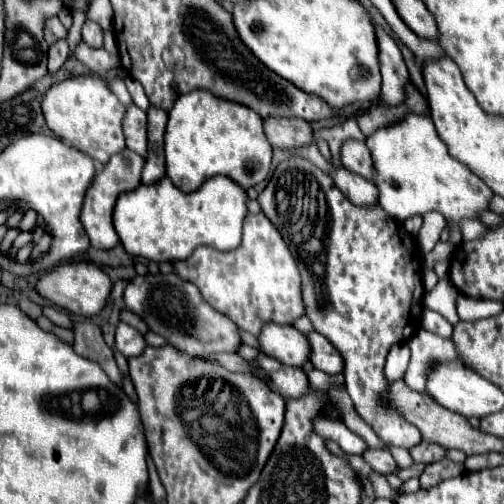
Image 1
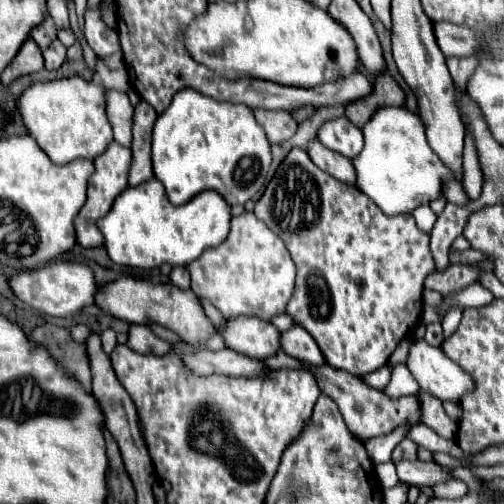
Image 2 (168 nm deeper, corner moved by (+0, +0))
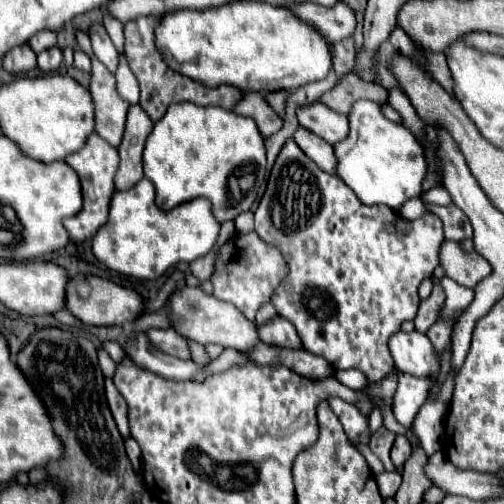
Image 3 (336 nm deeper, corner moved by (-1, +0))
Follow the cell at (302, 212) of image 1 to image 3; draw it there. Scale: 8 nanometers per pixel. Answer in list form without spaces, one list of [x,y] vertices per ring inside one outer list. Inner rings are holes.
[[[289,139],[283,145],[283,149],[281,149],[281,153],[279,153],[279,157],[277,157],[273,169],[271,169],[265,195],[261,197],[261,203],[259,203],[257,211],[255,211],[255,231],[261,235],[261,239],[265,239],[267,243],[279,247],[281,253],[283,253],[283,257],[289,263],[289,275],[283,279],[283,283],[275,291],[271,303],[275,305],[275,309],[277,309],[277,313],[281,317],[289,319],[297,327],[297,333],[299,333],[299,337],[303,341],[303,347],[307,351],[311,351],[313,355],[321,355],[323,359],[327,359],[335,369],[359,369],[359,371],[363,371],[369,377],[369,383],[381,381],[393,369],[393,365],[395,365],[393,357],[389,355],[389,347],[387,347],[389,345],[389,337],[395,335],[401,329],[403,321],[409,321],[409,319],[413,319],[417,315],[417,307],[419,307],[417,289],[419,289],[421,281],[427,279],[427,277],[431,277],[433,269],[439,265],[439,249],[441,249],[441,241],[445,241],[441,219],[431,213],[431,215],[427,215],[423,219],[407,221],[399,213],[395,215],[395,211],[389,209],[389,207],[377,207],[377,205],[369,207],[369,205],[361,203],[357,199],[357,195],[353,195],[353,191],[349,191],[349,187],[345,187],[345,183],[341,183],[341,179],[337,179],[337,175],[329,175],[329,173],[321,171],[297,147],[297,143],[293,143],[293,139]]]

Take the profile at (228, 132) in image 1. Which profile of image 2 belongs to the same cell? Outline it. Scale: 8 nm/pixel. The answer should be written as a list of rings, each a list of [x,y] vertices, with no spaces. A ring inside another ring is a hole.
[[[178,91],[172,107],[154,123],[152,169],[174,205],[182,205],[208,189],[220,193],[230,207],[244,205],[262,189],[270,161],[270,143],[248,107],[216,103],[196,95],[196,91]]]

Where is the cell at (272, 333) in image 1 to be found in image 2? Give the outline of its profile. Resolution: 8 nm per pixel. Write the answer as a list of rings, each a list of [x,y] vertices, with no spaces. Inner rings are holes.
[[[250,315],[226,319],[216,331],[222,335],[228,349],[254,359],[266,359],[280,349],[280,331],[270,321]]]

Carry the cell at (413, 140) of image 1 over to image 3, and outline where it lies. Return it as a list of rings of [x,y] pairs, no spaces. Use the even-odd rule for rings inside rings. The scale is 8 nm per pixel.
[[[359,101],[349,115],[349,137],[335,145],[337,175],[355,191],[367,205],[387,205],[399,209],[405,201],[421,197],[421,183],[425,179],[425,151],[415,135],[401,123],[385,119],[381,105],[373,101]]]

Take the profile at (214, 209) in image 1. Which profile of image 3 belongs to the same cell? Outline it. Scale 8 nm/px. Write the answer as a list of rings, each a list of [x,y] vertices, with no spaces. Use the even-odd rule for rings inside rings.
[[[141,179],[127,191],[115,191],[109,219],[91,239],[91,249],[105,267],[117,273],[137,279],[157,279],[179,261],[191,263],[205,257],[215,247],[219,229],[221,223],[213,219],[209,199],[191,199],[189,203],[181,203],[181,207],[173,207],[173,211],[161,211],[155,203],[153,183]]]

